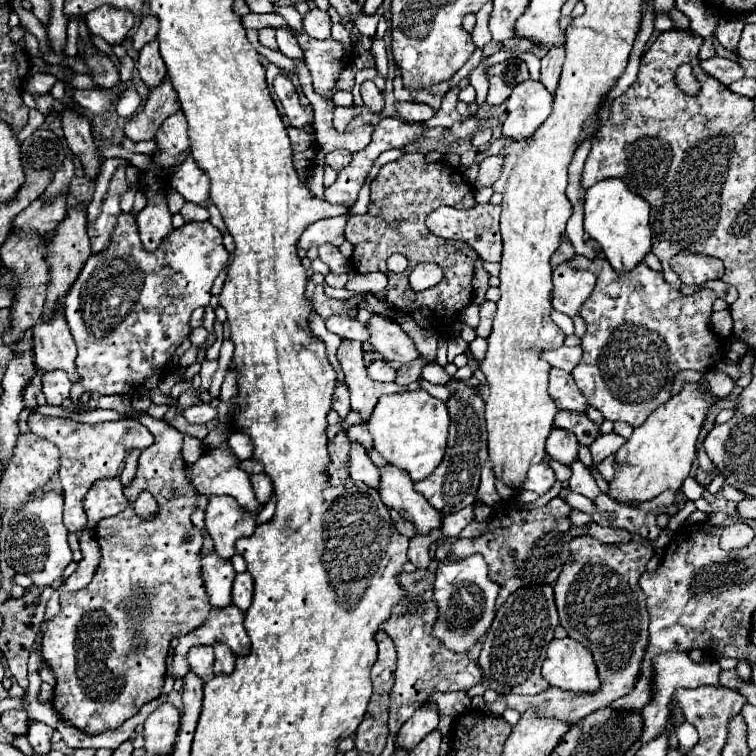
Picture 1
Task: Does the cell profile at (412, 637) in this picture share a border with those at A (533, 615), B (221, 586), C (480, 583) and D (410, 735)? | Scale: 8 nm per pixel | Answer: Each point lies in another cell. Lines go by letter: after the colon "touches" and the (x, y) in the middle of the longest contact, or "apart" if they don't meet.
A: touches (479, 668)
B: apart
C: touches (434, 624)
D: touches (409, 717)

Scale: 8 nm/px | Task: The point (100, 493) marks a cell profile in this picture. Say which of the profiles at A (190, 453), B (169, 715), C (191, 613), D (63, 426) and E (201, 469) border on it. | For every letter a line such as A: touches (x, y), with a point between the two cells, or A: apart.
A: apart
B: apart
C: touches (116, 513)
D: touches (87, 492)
E: apart

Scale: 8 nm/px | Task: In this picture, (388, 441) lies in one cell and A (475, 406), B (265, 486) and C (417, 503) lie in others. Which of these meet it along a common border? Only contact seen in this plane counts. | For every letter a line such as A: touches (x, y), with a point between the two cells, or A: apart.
A: touches (445, 446)
B: apart
C: touches (402, 469)

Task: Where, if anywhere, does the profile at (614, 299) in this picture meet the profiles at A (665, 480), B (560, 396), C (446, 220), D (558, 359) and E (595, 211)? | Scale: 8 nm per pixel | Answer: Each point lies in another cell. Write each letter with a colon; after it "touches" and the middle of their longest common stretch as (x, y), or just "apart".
A: touches (652, 411)
B: touches (578, 388)
C: apart
D: touches (580, 359)
E: touches (620, 271)

